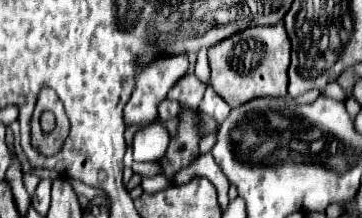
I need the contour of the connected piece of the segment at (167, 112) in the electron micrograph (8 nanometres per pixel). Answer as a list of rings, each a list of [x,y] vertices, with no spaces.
[[[165,99],[165,101],[159,105],[159,119],[167,121],[167,119],[177,117],[177,115],[179,115],[179,109],[181,109],[181,105],[179,105],[179,103]]]

